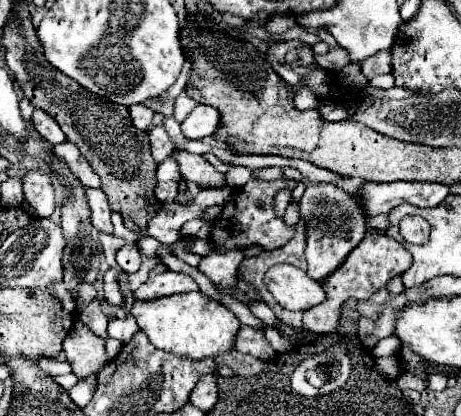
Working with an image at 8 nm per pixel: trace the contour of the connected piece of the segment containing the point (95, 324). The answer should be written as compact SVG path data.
M93 299L89 305L87 305L87 303L79 303L79 307L93 307L93 321L89 321L87 327L91 327L93 333L97 333L99 337L107 339L107 333L105 333L105 329L107 329L107 317L103 315L99 301Z

